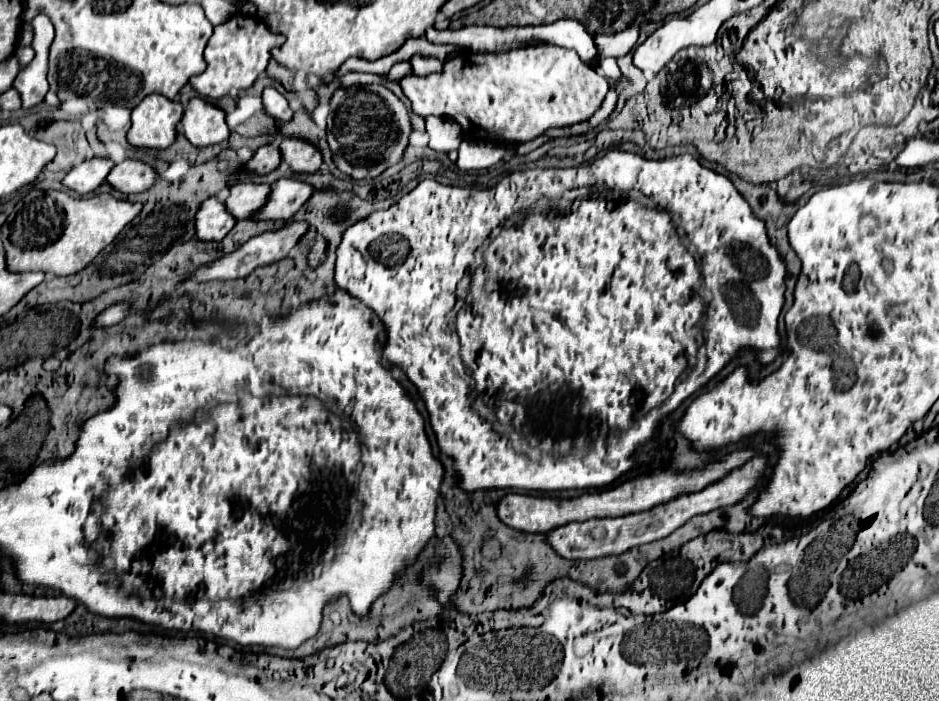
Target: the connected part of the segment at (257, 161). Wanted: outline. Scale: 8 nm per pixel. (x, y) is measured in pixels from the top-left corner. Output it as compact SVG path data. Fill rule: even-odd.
M265 144L265 146L261 146L261 148L253 154L253 158L251 158L247 164L243 164L241 168L243 168L243 172L247 172L247 174L261 174L261 176L265 176L265 174L273 172L273 170L279 166L279 162L281 162L279 150L277 150L275 146L271 146L271 144Z

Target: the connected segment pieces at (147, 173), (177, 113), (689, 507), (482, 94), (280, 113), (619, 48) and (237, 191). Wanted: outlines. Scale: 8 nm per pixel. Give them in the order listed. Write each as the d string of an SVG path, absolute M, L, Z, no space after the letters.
M123 160L115 164L107 176L107 182L123 194L145 192L153 186L153 180L155 180L155 170L139 160Z
M151 94L133 108L133 126L127 132L127 142L137 148L169 148L175 142L181 118L181 102Z
M755 456L745 466L729 472L727 476L709 484L701 492L683 494L671 502L653 506L651 510L637 512L637 514L627 514L627 516L619 516L619 518L593 518L593 520L585 520L585 522L571 522L571 524L551 530L551 534L547 534L547 540L551 542L551 546L555 546L555 550L563 558L599 558L599 556L607 556L607 554L621 554L633 546L641 546L641 544L647 544L647 542L653 542L653 540L659 540L659 538L671 534L675 528L679 528L681 524L685 524L689 518L697 516L697 514L705 514L715 508L739 502L743 496L747 496L753 490L753 486L761 480L763 472L765 472L765 458Z
M551 44L527 46L501 54L473 54L461 50L453 60L445 64L441 74L431 74L425 78L409 74L401 80L401 86L405 96L411 100L415 114L445 116L455 120L465 136L479 136L505 142L529 142L549 128L563 128L573 126L577 122L585 122L601 108L609 92L607 80L599 76L591 66L583 64L577 52Z
M275 88L263 90L263 106L265 106L265 112L275 120L289 122L293 118L293 110L289 108L289 102Z
M631 24L629 28L617 34L595 36L595 44L599 44L599 50L603 52L603 56L621 58L631 52L631 48L637 44L637 38L639 38L639 24Z
M255 182L233 184L229 190L229 198L225 200L227 212L237 220L245 220L255 210L259 210L261 204L265 204L269 192L271 192L269 184L255 184Z

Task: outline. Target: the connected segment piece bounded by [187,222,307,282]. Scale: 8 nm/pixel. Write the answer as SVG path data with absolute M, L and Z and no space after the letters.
M289 222L289 224L285 224L279 230L273 230L273 232L265 232L261 236L255 236L247 244L243 244L241 248L237 248L237 250L225 254L225 256L219 256L217 260L213 260L209 264L203 264L201 268L193 270L187 280L209 282L209 280L235 280L235 278L245 278L245 276L249 276L259 266L267 266L267 264L273 264L273 262L283 260L289 254L289 250L297 244L297 240L305 232L307 232L307 224L305 222Z

